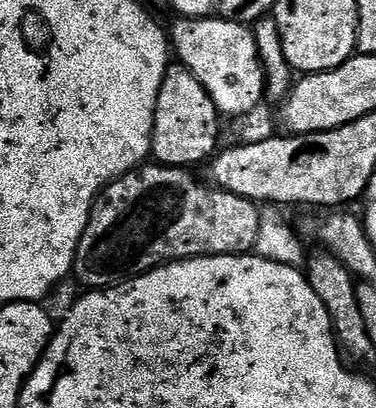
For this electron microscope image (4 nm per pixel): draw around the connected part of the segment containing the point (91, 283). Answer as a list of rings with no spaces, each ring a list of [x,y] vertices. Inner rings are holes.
[[[141,164],[136,169],[131,170],[129,174],[124,174],[121,178],[115,178],[111,184],[100,191],[96,201],[92,204],[92,211],[86,224],[86,232],[82,232],[82,240],[76,249],[76,259],[72,265],[72,274],[74,278],[84,285],[84,288],[107,288],[109,286],[118,286],[129,278],[137,278],[140,274],[145,274],[148,270],[154,270],[158,266],[169,262],[183,262],[185,258],[211,258],[214,254],[246,254],[255,251],[256,241],[258,240],[258,228],[260,227],[261,207],[248,198],[239,198],[230,192],[220,190],[207,181],[195,178],[193,171],[188,168],[178,166],[161,166],[159,164]]]

